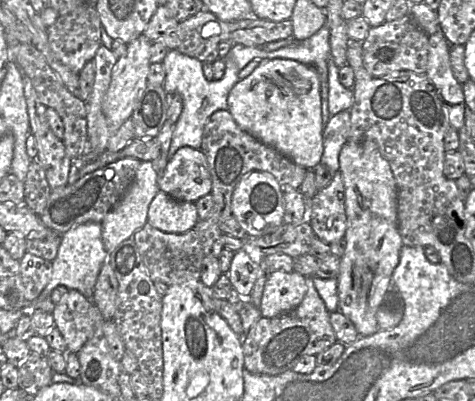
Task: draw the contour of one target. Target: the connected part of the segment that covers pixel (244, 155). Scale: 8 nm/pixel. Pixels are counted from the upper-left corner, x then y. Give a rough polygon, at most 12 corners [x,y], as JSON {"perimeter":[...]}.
{"perimeter":[[214,112],[199,148],[212,178],[210,216],[193,228],[218,258],[233,192],[252,171],[272,174],[284,193],[307,169]]}

